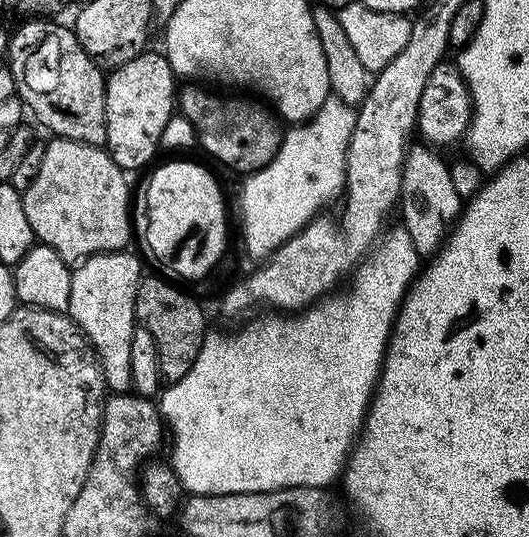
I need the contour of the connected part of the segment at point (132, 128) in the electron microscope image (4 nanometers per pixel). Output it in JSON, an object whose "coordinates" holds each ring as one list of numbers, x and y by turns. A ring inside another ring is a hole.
{"coordinates":[[145,51,133,59,129,59,129,63,110,70,106,74,106,78,106,151,113,159,113,163,117,163,117,167,124,171,139,169,142,165,147,164,147,166,150,166,156,160,156,158,154,159,155,152,160,152,161,149,161,131,165,131,165,123,169,123,169,119,177,109,177,78,175,72,172,71,171,64,168,63,166,56,162,52,151,53,151,51]]}

